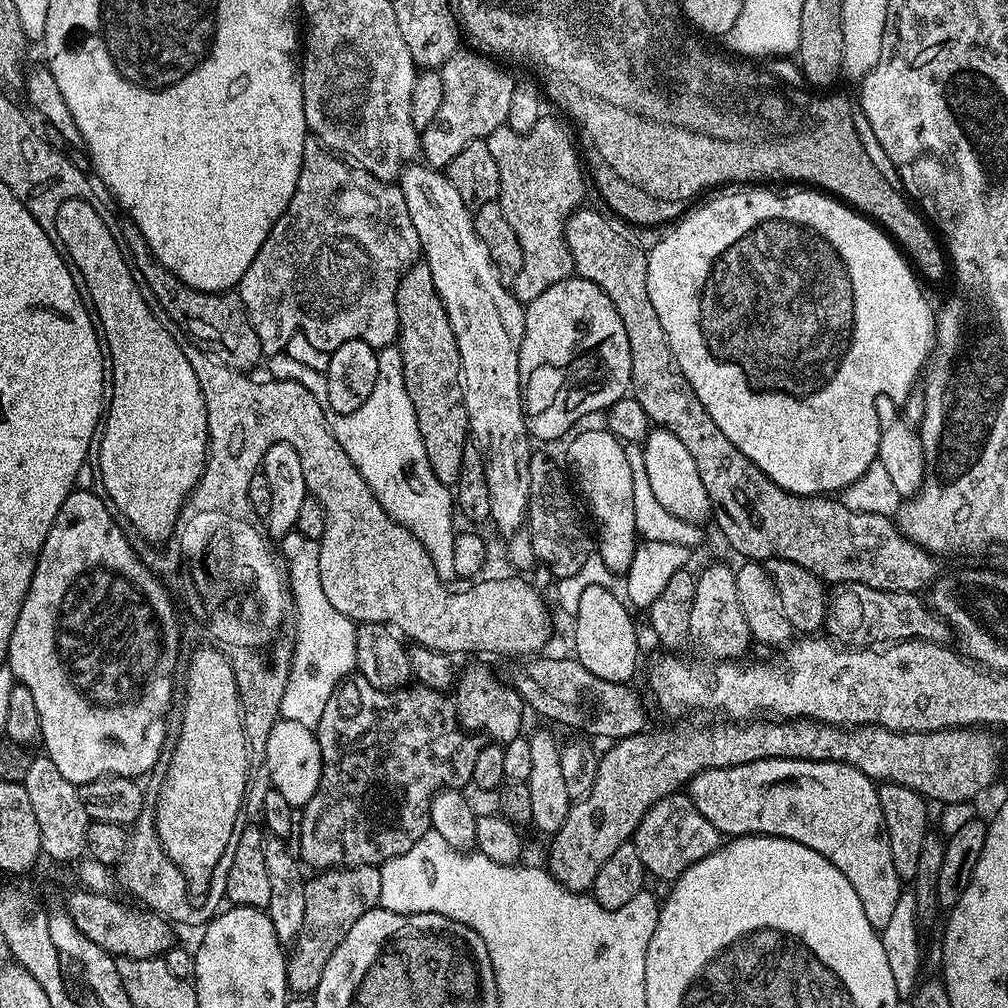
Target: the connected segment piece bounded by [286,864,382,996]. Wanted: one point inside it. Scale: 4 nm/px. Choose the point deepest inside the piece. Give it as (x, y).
(335, 899)

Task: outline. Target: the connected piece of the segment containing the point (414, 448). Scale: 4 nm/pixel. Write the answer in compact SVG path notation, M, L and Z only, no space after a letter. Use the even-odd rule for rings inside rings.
M385 346L377 351L376 357L378 382L374 382L370 398L366 398L366 402L357 412L348 414L348 420L336 420L336 428L332 433L389 516L393 517L401 528L412 532L414 538L427 550L437 570L451 570L454 556L440 554L438 536L432 536L434 542L432 546L427 546L428 484L437 484L439 479L426 458L426 446L422 446L422 434L418 430L414 402L410 402L410 394L406 394L402 354L399 347ZM392 496L400 496L399 506L393 506Z

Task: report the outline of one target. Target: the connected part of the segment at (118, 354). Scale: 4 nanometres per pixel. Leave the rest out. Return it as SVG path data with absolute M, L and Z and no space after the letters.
M71 199L62 202L56 215L55 235L62 238L62 242L66 242L63 259L74 270L74 276L83 280L94 298L94 330L99 335L100 347L104 351L106 411L98 432L100 480L104 483L109 496L107 499L114 508L116 503L115 511L121 517L124 515L133 524L132 528L135 531L148 533L152 537L159 536L164 542L173 535L176 520L186 499L204 476L204 468L208 462L205 449L205 439L208 436L208 406L204 401L202 386L198 382L198 374L194 374L194 366L190 366L181 341L176 341L168 333L169 325L156 312L157 317L152 313L153 305L142 291L126 259L117 233L108 229L100 210L97 205L86 200Z

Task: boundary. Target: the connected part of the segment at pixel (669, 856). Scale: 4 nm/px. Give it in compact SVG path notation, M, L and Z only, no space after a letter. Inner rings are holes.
M673 794L662 798L636 827L634 843L645 869L667 882L675 882L694 862L721 847L722 834L698 810L691 795Z

